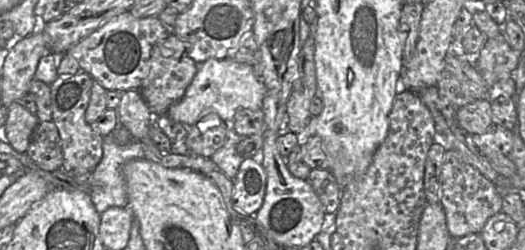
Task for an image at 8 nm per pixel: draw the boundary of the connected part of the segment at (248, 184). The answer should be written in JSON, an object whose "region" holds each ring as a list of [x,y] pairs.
{"region":[[[245,158],[233,179],[232,203],[245,215],[255,215],[261,208],[266,192],[265,169],[251,158]]]}

